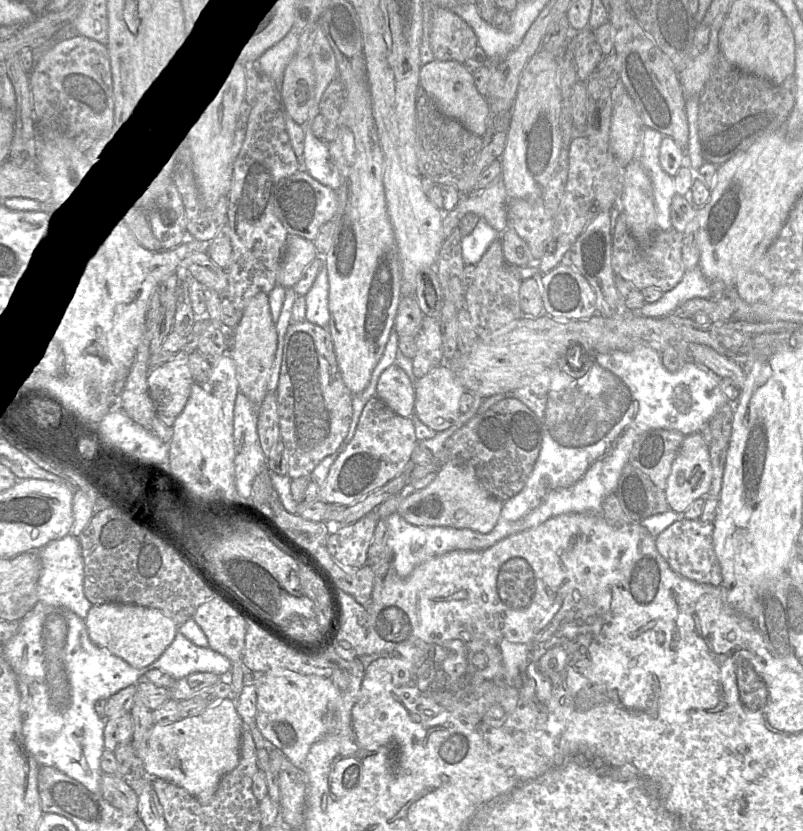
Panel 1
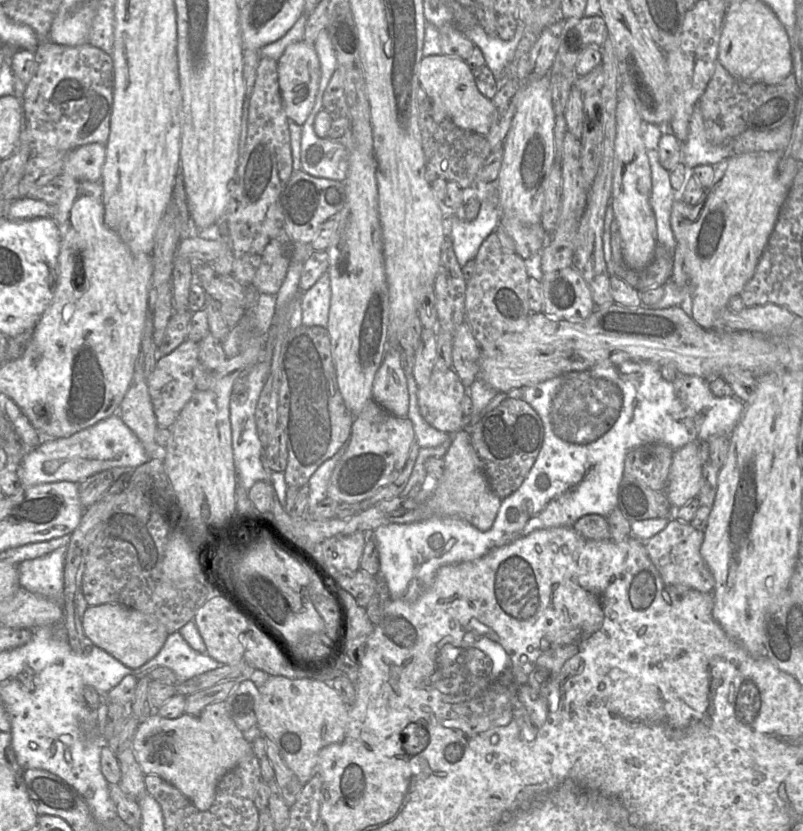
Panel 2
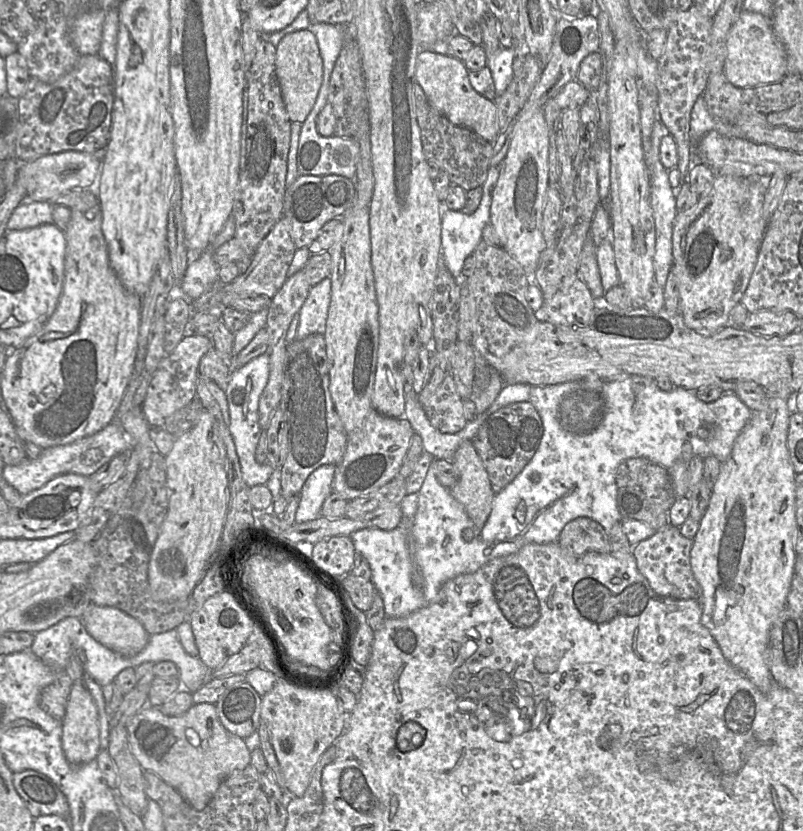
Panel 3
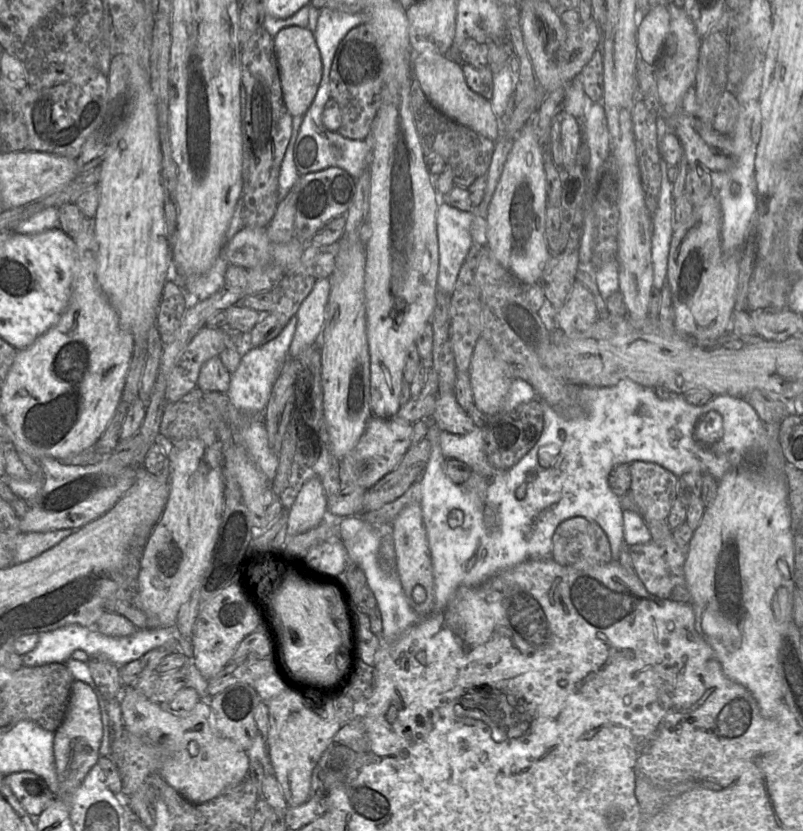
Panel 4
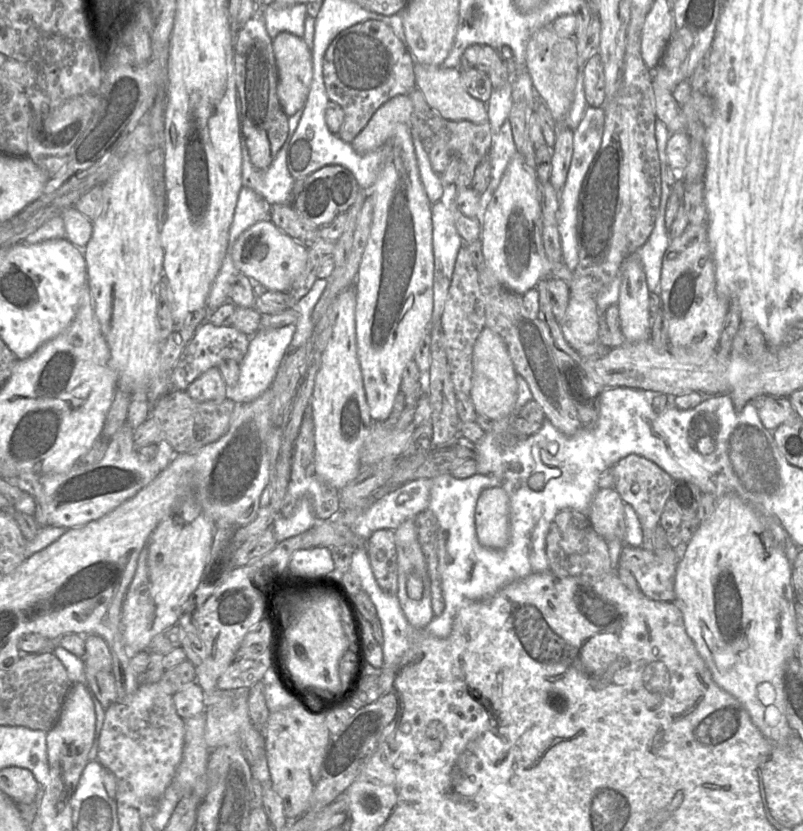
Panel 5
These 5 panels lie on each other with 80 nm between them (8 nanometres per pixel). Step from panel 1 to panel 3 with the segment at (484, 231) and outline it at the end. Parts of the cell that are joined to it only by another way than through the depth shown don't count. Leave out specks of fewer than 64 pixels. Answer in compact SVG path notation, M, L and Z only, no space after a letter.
M491 166L488 169L487 177L482 185L482 198L477 209L467 214L464 211L443 209L441 219L441 255L444 266L455 278L463 278L461 270L465 259L476 249L482 241L483 228L490 223L490 207L492 194L499 177L499 167Z

